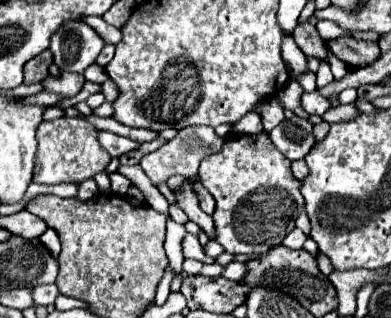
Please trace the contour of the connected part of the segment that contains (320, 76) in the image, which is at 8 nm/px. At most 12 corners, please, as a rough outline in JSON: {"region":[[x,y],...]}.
{"region":[[319,59],[317,87],[333,81],[327,61]]}

